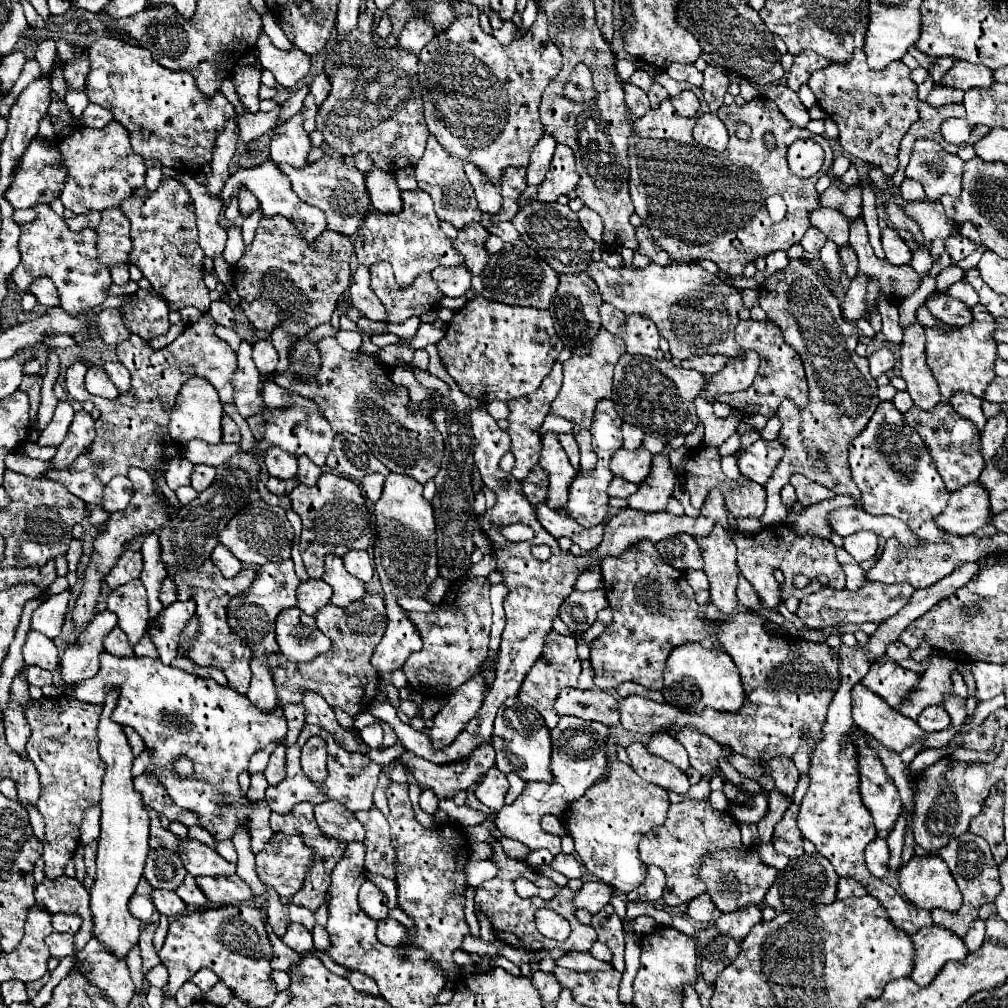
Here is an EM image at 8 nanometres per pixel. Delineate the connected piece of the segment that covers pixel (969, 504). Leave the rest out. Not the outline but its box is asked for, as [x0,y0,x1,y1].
[937,482,993,534]

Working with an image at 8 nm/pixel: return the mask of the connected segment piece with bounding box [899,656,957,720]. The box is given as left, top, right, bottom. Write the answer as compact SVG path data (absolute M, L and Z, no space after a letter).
M931 656L933 662L921 676L921 686L909 696L909 702L901 706L901 714L907 714L909 718L917 720L917 716L927 708L929 704L943 704L945 692L953 692L953 680L951 672L957 670L957 662L947 656Z

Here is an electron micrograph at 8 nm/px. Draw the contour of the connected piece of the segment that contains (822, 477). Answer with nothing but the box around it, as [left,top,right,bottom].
[759,260,881,526]

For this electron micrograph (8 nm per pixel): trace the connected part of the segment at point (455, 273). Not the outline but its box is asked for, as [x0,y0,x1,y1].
[431,266,471,298]

